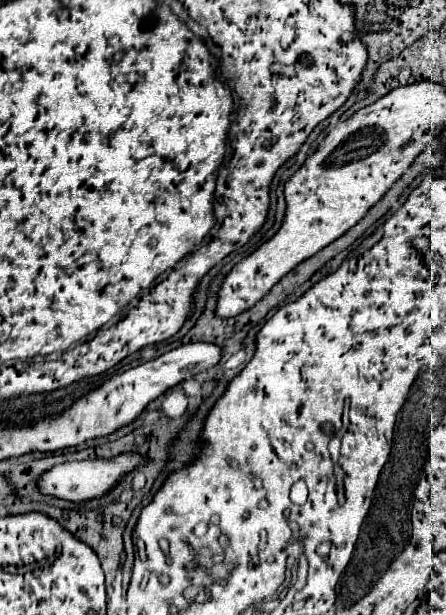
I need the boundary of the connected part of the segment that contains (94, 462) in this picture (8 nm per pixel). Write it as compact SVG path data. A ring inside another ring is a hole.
M120 455L116 459L88 459L88 461L72 461L72 463L62 463L56 465L54 469L50 469L48 473L44 473L38 479L40 491L52 497L60 497L60 499L68 499L74 503L82 503L94 497L102 497L106 491L110 491L118 479L122 479L122 475L126 471L134 471L140 463L144 463L146 457L140 455Z

